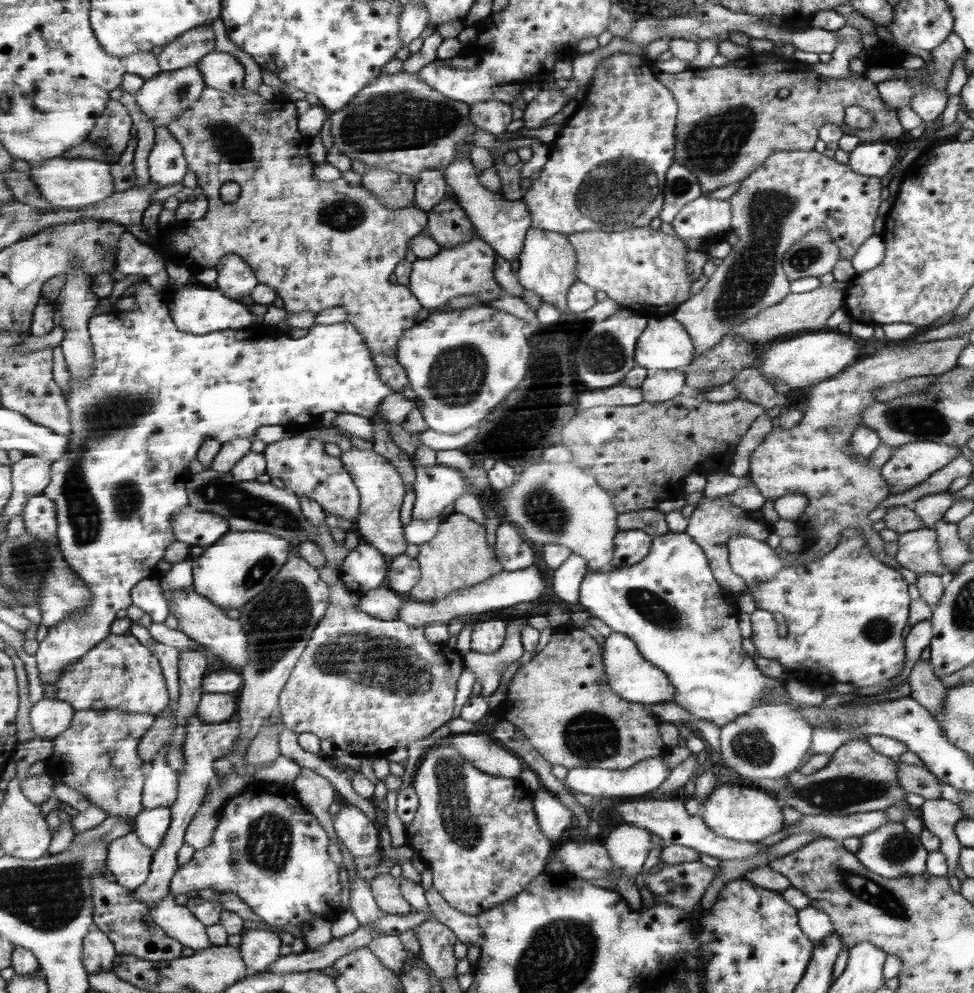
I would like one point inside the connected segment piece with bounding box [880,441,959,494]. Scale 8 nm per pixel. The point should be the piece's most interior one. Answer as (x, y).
(908, 464)

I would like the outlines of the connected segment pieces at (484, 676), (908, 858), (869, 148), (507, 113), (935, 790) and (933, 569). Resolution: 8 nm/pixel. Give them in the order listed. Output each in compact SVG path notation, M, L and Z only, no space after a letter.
M518 615L516 619L507 621L506 636L501 648L496 651L483 654L470 650L462 656L463 668L473 672L474 680L480 684L480 695L484 699L497 690L501 680L501 668L511 666L524 651L519 633L525 623L526 619Z
M887 822L879 828L867 832L859 838L859 848L854 855L858 861L872 873L883 878L900 878L900 876L919 875L926 872L926 851L917 835L907 832L901 823Z
M888 142L859 143L848 152L848 167L863 176L883 178L897 163L897 154Z
M487 100L471 105L470 116L472 123L483 132L501 134L511 122L512 107L498 100Z
M895 761L897 764L897 784L905 795L916 794L924 800L941 799L941 790L935 776L923 767Z
M920 528L911 532L899 534L897 540L897 553L895 560L903 568L907 568L915 574L928 572L942 578L945 585L953 576L944 571L941 559L939 557L939 548L937 544L936 532L933 528Z

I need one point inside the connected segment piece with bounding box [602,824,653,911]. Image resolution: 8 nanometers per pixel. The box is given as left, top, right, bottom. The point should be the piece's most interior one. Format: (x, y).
(627, 846)

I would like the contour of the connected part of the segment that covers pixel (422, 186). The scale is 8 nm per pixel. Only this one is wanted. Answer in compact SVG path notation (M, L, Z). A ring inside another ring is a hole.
M434 168L424 170L419 175L418 183L414 184L414 206L427 213L437 206L447 190L443 174Z

